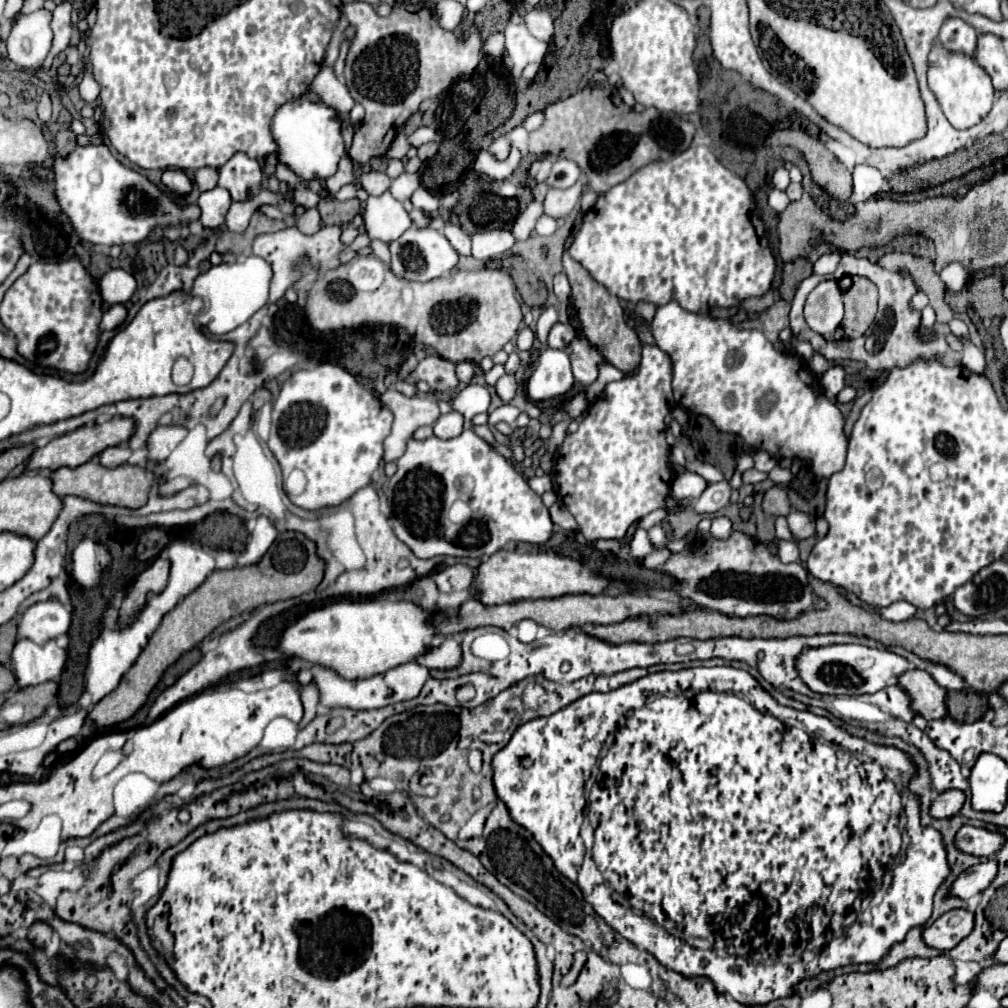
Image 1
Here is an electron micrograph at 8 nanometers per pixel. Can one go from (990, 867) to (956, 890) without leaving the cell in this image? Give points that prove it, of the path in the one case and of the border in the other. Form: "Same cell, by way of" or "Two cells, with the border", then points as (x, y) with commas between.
Same cell, by way of (973, 883)

